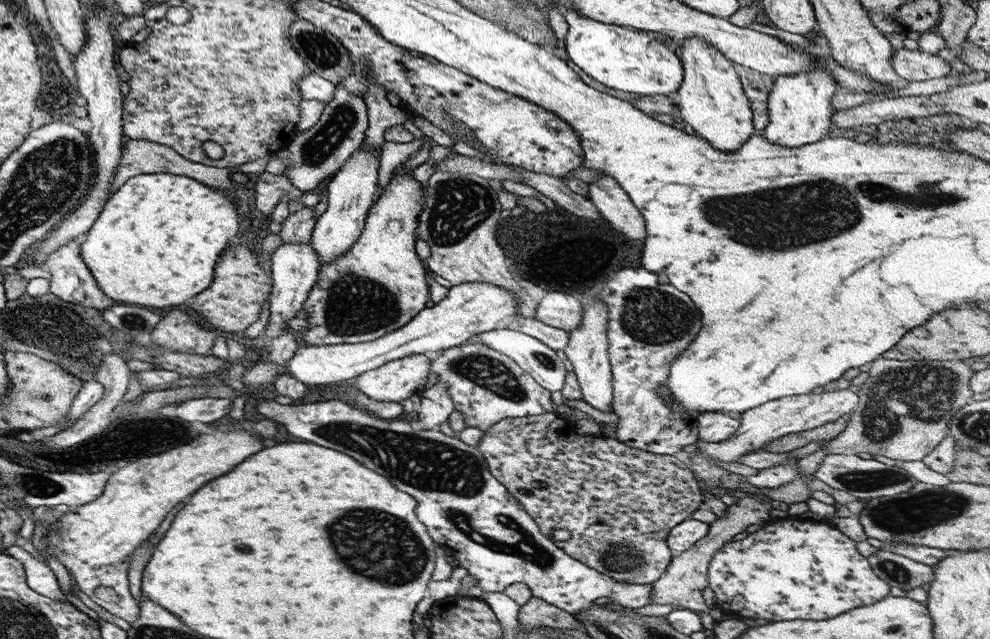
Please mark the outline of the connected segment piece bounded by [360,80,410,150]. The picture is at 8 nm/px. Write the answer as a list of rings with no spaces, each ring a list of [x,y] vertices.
[[[373,80],[368,81],[367,94],[363,97],[367,106],[368,125],[364,132],[365,138],[360,144],[365,150],[380,150],[380,146],[386,141],[383,132],[389,126],[402,125],[409,119],[410,115],[400,106],[393,107],[387,102],[385,94],[379,82],[375,84]]]

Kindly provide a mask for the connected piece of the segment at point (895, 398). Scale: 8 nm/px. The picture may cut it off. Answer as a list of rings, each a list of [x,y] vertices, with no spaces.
[[[879,356],[864,369],[867,372],[867,378],[857,390],[858,404],[849,416],[846,428],[829,439],[828,446],[823,451],[813,452],[810,456],[800,459],[797,462],[799,474],[812,476],[820,461],[829,454],[869,453],[871,456],[879,455],[893,461],[922,461],[948,434],[948,423],[953,414],[966,406],[973,396],[969,389],[969,382],[974,372],[969,368],[968,361],[900,361]]]

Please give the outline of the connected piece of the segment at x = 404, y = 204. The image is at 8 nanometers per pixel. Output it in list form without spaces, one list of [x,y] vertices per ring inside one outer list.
[[[399,166],[393,174],[394,178],[385,189],[379,192],[365,217],[361,234],[349,246],[345,254],[329,264],[321,264],[318,268],[317,280],[313,282],[302,309],[308,314],[305,320],[310,328],[296,331],[299,346],[303,345],[344,345],[363,343],[375,340],[384,334],[389,334],[407,324],[413,316],[425,308],[429,300],[425,273],[427,269],[415,254],[415,239],[417,237],[417,215],[421,211],[420,201],[424,197],[421,184],[413,181],[411,170],[403,172]]]

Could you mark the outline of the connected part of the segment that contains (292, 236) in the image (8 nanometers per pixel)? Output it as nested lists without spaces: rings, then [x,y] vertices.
[[[302,206],[299,210],[288,216],[281,224],[279,238],[282,244],[307,244],[310,239],[313,225],[315,225],[313,216],[313,206]]]

